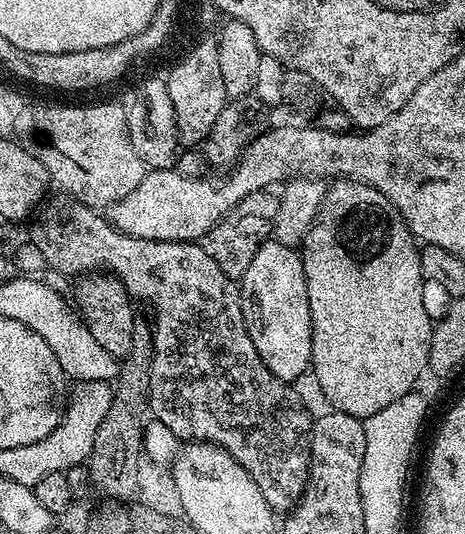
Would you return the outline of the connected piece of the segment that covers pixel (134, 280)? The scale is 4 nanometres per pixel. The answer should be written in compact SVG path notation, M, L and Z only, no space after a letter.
M68 199L51 203L39 222L35 222L36 243L50 263L55 264L54 270L69 277L83 277L103 269L122 281L133 300L152 303L156 321L151 328L153 351L148 402L151 418L166 425L177 440L216 443L226 449L226 453L254 477L254 485L262 489L262 497L266 497L273 511L291 511L306 489L314 419L311 414L308 416L295 391L297 388L283 383L262 365L262 357L258 357L258 349L254 349L254 341L250 341L237 280L226 277L218 261L210 257L207 246L199 242L167 243L128 236L116 229L99 210L86 211L86 206L80 207L80 201L72 203Z

